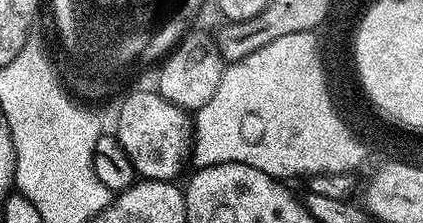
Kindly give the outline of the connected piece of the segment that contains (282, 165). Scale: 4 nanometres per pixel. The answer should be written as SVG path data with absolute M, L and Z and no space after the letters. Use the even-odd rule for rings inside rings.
M299 32L298 34L290 34L278 38L274 42L270 42L266 46L262 46L262 50L254 50L254 54L250 54L241 60L231 61L225 67L222 74L222 82L218 82L218 90L214 90L214 98L210 98L210 102L206 102L200 107L194 116L194 143L190 153L190 160L196 168L205 168L206 166L214 166L215 164L245 164L246 166L254 166L258 170L262 170L262 174L270 174L277 178L289 178L288 176L301 176L307 178L310 176L323 176L325 174L334 173L336 170L344 169L349 166L351 159L344 158L349 155L350 148L346 142L346 133L344 128L340 128L340 123L336 116L330 115L328 108L328 96L324 96L324 84L320 77L320 68L316 68L316 55L314 50L318 45L318 40L314 38L312 32ZM328 132L328 144L320 144L320 140L316 136L324 136ZM324 156L342 157L336 160L324 160Z

